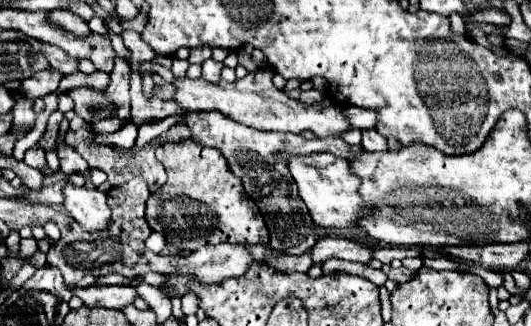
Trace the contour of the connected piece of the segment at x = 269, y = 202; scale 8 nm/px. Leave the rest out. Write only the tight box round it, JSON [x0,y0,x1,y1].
[112,111,362,255]

